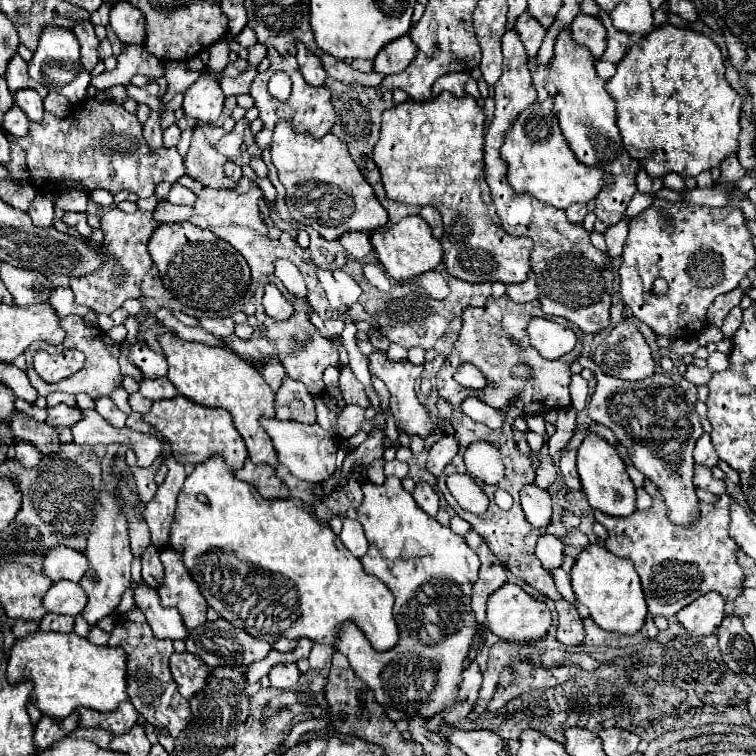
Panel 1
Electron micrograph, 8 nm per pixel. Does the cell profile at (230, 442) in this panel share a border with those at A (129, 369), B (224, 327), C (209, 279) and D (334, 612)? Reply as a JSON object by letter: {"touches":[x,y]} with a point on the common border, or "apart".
{"A":"apart","B":"apart","C":"apart","D":{"touches":[217,456]}}

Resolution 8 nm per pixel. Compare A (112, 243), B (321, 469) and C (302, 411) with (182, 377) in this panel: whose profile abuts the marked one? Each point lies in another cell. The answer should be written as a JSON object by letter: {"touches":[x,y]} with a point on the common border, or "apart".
{"A":"apart","B":{"touches":[269,436]},"C":{"touches":[274,405]}}

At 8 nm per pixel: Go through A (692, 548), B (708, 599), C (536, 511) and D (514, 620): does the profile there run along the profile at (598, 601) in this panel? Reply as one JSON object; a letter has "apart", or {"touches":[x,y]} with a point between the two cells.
{"A":{"touches":[636,572]},"B":"apart","C":"apart","D":"apart"}

